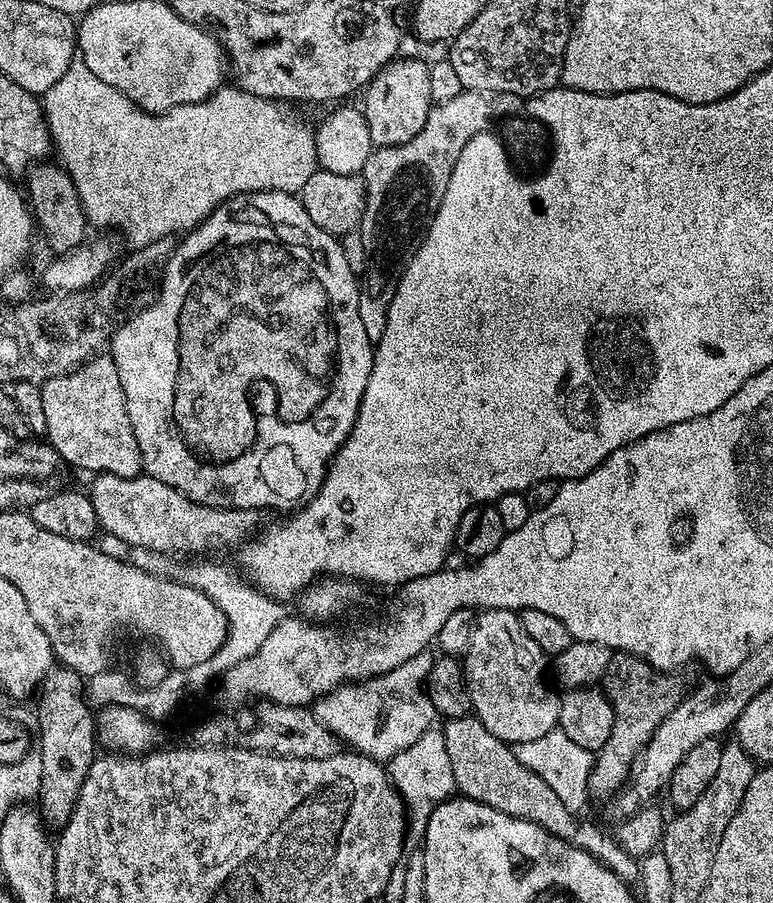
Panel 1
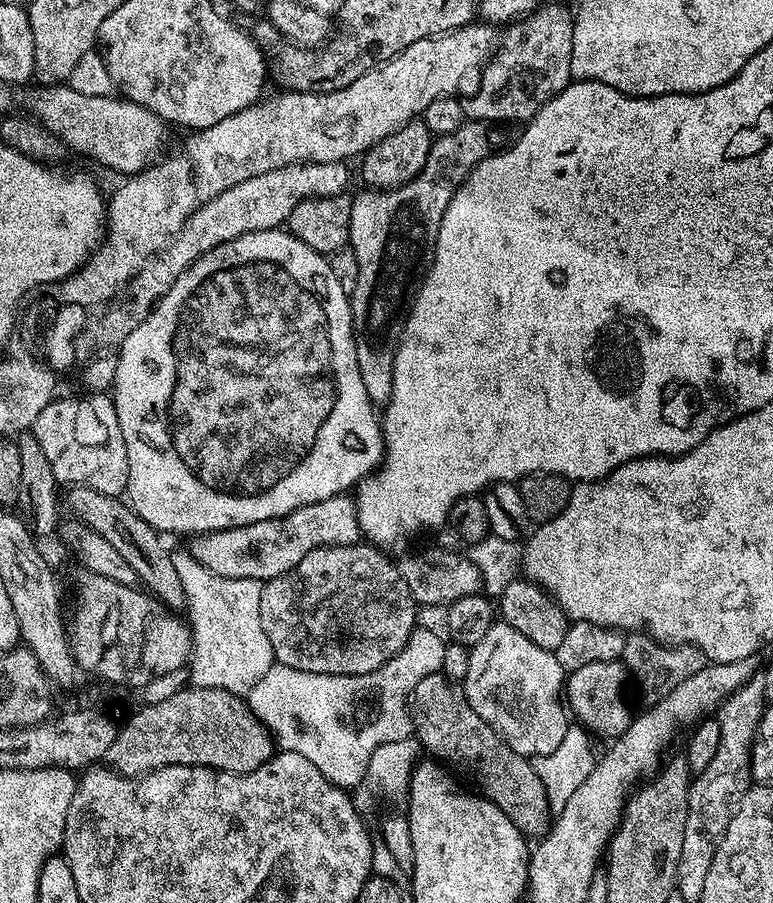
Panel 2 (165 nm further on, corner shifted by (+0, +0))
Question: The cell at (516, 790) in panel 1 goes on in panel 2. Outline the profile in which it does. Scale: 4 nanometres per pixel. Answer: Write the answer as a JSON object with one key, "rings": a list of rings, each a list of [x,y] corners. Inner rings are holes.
{"rings":[[[441,672],[427,675],[409,697],[409,712],[415,739],[431,757],[452,767],[465,781],[469,780],[469,785],[474,784],[472,786],[494,802],[525,836],[538,838],[548,831],[552,811],[535,765],[510,749],[509,744],[478,717],[459,683],[446,679]]]}

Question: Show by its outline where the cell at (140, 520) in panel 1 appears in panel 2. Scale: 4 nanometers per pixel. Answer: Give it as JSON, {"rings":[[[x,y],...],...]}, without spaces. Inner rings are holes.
{"rings":[[[341,494],[334,498],[326,498],[322,502],[314,502],[310,506],[302,506],[290,514],[270,518],[266,522],[250,522],[250,526],[234,526],[191,537],[190,553],[202,566],[206,566],[206,570],[210,570],[210,574],[218,574],[222,578],[250,578],[263,582],[278,578],[294,566],[298,566],[298,562],[302,562],[302,558],[310,554],[310,550],[355,544],[361,536],[360,514],[356,510],[356,501],[351,495]]]}

